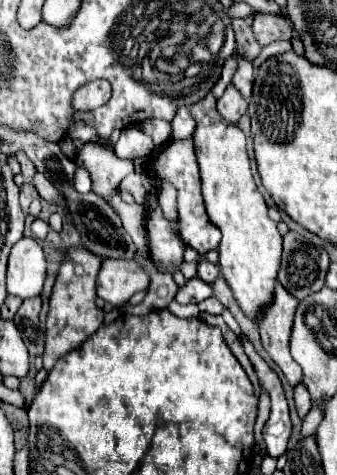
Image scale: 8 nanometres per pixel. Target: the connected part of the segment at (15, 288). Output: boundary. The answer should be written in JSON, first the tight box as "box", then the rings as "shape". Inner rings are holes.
{"box":[6,238,46,298],"shape":[[[22,238],[14,244],[8,256],[6,288],[10,296],[32,298],[38,296],[46,278],[46,258],[38,242]]]}

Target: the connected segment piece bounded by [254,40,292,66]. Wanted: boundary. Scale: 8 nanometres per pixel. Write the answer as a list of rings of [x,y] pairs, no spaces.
[[[280,40],[280,42],[274,42],[274,44],[268,44],[268,46],[264,46],[264,50],[260,52],[260,56],[254,60],[254,66],[260,66],[260,62],[264,62],[266,58],[270,58],[270,56],[276,56],[276,54],[282,54],[282,52],[288,52],[292,46],[290,46],[290,42],[288,40]]]

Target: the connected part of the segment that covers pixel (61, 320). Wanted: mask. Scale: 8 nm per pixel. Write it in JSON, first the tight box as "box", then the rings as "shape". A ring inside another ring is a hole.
{"box":[44,248,104,372],"shape":[[[76,248],[76,258],[72,262],[62,262],[46,318],[46,348],[44,348],[44,368],[50,372],[54,362],[66,352],[78,348],[88,336],[92,336],[104,322],[104,312],[96,306],[96,276],[102,258],[88,252],[86,248]]]}

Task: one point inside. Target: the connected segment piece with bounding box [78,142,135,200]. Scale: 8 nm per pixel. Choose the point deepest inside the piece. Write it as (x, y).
(107, 170)

